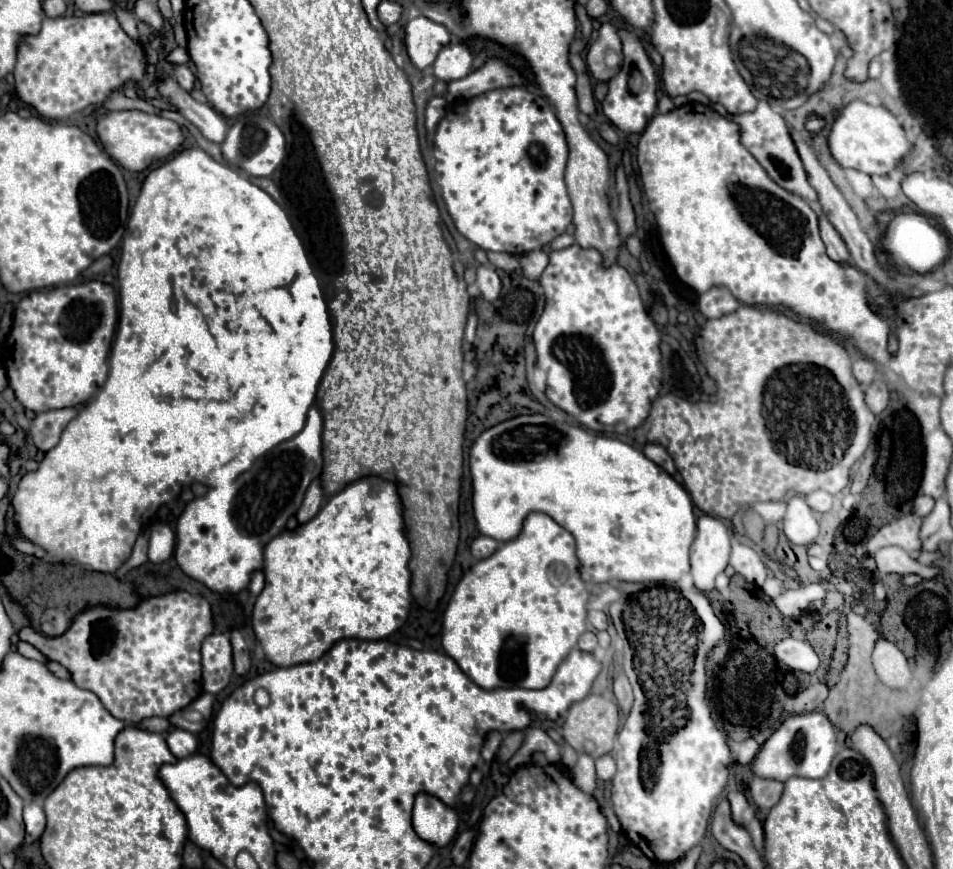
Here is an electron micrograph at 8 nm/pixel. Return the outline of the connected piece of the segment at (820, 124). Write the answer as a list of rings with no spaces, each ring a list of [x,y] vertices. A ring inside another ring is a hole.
[[[809,113],[805,127],[807,127],[807,131],[809,131],[811,135],[815,135],[815,133],[819,133],[819,131],[825,127],[825,119],[823,119],[821,115],[817,115],[817,113]]]

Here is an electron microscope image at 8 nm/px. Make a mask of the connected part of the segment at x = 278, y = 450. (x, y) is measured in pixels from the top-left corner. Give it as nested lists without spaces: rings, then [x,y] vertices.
[[[313,405],[309,409],[303,431],[295,435],[295,439],[283,441],[275,449],[261,455],[253,463],[253,469],[239,475],[231,485],[219,485],[219,487],[208,485],[207,495],[197,497],[185,505],[175,527],[177,533],[175,559],[185,575],[201,581],[203,585],[219,593],[225,591],[237,593],[249,585],[251,575],[263,569],[263,547],[273,539],[273,535],[279,535],[285,529],[287,519],[301,507],[309,483],[321,475],[321,465],[323,465],[321,431],[323,431],[323,419],[319,409]]]

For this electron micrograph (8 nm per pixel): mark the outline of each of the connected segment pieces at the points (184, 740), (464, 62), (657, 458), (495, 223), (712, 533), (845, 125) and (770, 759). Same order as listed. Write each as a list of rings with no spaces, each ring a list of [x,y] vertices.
[[[177,727],[169,731],[167,745],[169,745],[171,753],[177,759],[185,759],[185,757],[189,757],[189,755],[193,755],[197,751],[197,739],[195,739],[195,735],[191,735],[189,731],[177,729]]]
[[[457,43],[457,45],[447,45],[439,51],[435,63],[433,63],[433,73],[437,79],[451,81],[451,79],[463,79],[471,71],[473,63],[473,53],[467,43]]]
[[[645,443],[645,445],[643,445],[643,453],[645,453],[653,463],[659,463],[659,467],[663,467],[669,475],[675,475],[673,459],[671,459],[671,455],[667,453],[667,449],[665,449],[663,445],[657,445],[657,443]]]
[[[525,87],[495,89],[471,103],[451,103],[435,131],[435,169],[441,175],[443,201],[457,231],[485,251],[523,255],[543,249],[559,237],[573,219],[573,207],[565,187],[567,141],[555,113]]]
[[[703,515],[697,521],[697,537],[691,545],[691,575],[699,591],[713,591],[715,577],[729,565],[731,537],[719,517]]]
[[[851,101],[833,123],[829,135],[831,155],[841,167],[857,169],[867,175],[887,175],[911,153],[911,143],[905,137],[905,129],[899,119],[885,107],[873,107],[863,101]]]
[[[813,711],[805,715],[791,715],[781,723],[781,727],[765,741],[759,755],[755,757],[753,771],[765,779],[779,779],[787,781],[789,777],[809,777],[821,779],[827,775],[833,757],[837,755],[837,737],[831,721],[825,713]]]

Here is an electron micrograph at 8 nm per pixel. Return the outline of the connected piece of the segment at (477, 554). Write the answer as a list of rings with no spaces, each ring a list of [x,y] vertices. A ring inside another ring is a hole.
[[[479,535],[473,543],[471,543],[471,553],[475,559],[483,559],[487,555],[491,555],[495,549],[497,549],[497,541],[491,539],[491,537],[485,537],[485,535]]]

